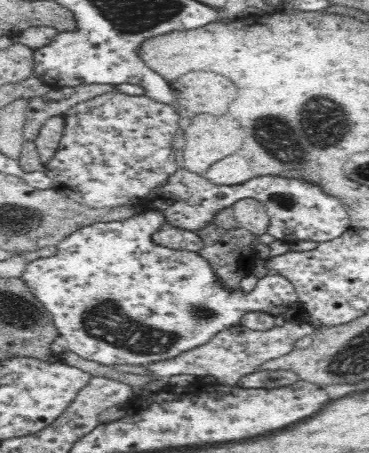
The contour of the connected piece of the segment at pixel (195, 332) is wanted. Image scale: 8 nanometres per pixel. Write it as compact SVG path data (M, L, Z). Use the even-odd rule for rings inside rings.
M155 209L145 211L144 213L138 213L122 222L99 222L98 224L91 224L91 226L85 226L77 230L77 232L73 232L70 236L67 236L63 241L58 242L56 246L57 252L54 256L27 263L20 278L24 280L25 285L31 290L31 293L39 299L39 302L51 312L56 330L61 334L60 341L65 344L68 350L75 352L75 354L79 354L81 358L103 365L115 366L133 364L133 366L148 367L149 364L177 358L177 356L192 348L207 344L218 332L223 332L225 329L230 329L231 327L239 325L241 318L247 314L247 312L265 312L271 314L277 318L279 323L305 323L305 319L301 317L301 312L305 309L299 297L297 297L297 292L294 290L292 282L287 280L287 277L267 274L259 279L257 286L255 286L251 292L244 292L241 288L227 289L227 287L218 280L218 276L216 276L209 261L207 261L205 257L199 255L199 253L187 250L175 250L167 248L167 246L153 243L153 234L158 232L164 224L164 216L161 215L159 211L155 211Z

